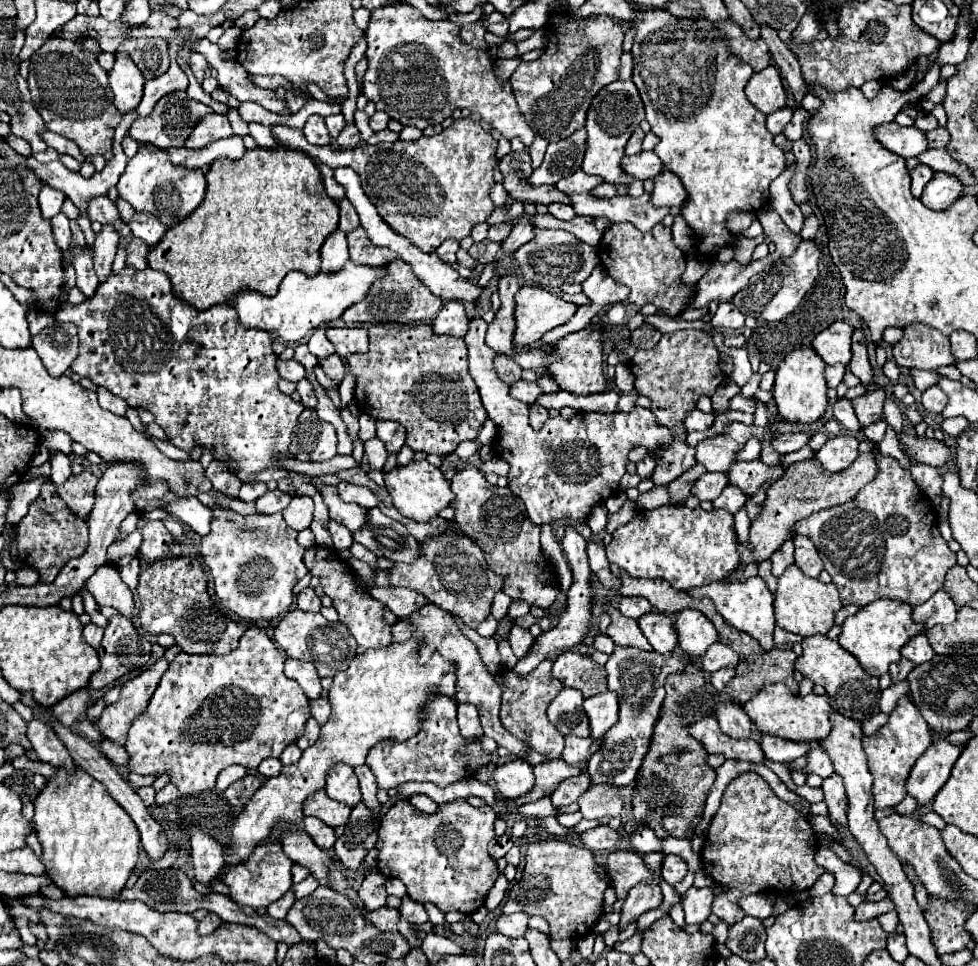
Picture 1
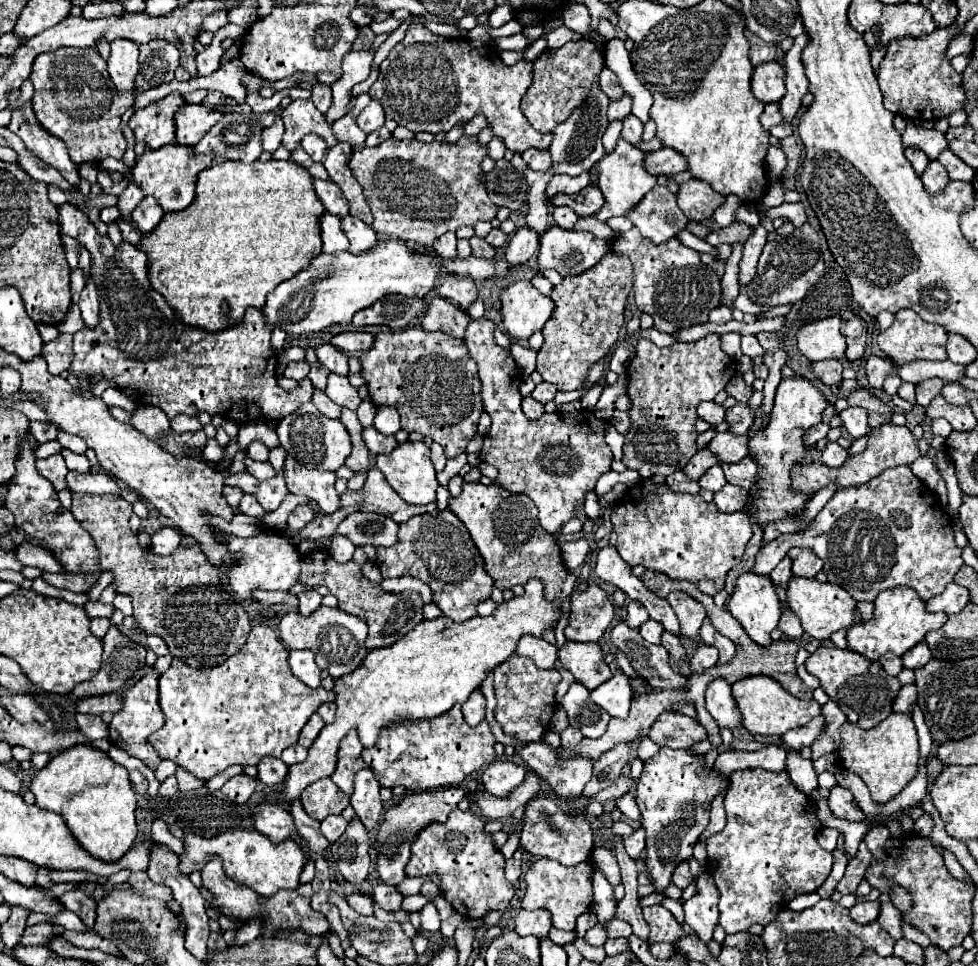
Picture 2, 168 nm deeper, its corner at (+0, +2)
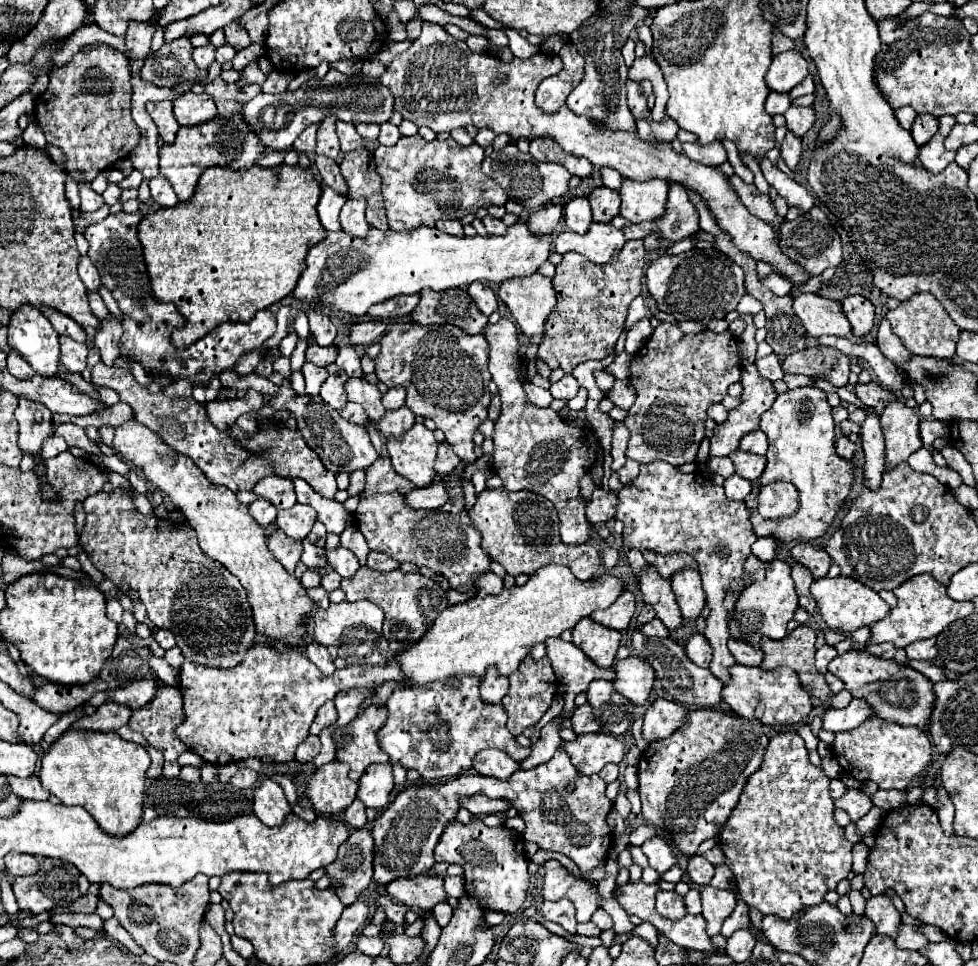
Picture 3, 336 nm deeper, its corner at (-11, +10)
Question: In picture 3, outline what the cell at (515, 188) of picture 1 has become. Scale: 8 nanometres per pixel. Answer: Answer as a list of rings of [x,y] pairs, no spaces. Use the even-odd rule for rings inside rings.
[[[606,186],[594,188],[588,194],[588,202],[592,206],[592,216],[596,222],[610,222],[614,216],[620,214],[620,194]]]

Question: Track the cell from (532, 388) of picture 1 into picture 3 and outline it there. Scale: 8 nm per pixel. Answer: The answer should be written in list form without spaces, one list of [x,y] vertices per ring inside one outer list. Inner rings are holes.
[[[566,374],[562,380],[558,380],[556,384],[552,384],[552,386],[550,386],[550,392],[552,392],[552,396],[554,396],[554,398],[570,400],[570,398],[574,398],[574,396],[576,396],[578,388],[580,388],[580,386],[578,386],[576,378],[574,378],[574,376],[570,376],[570,374]]]

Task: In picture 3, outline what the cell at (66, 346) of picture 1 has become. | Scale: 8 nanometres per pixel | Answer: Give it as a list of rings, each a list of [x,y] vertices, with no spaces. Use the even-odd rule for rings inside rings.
[[[60,336],[60,364],[68,372],[82,372],[86,368],[88,346],[72,340],[70,336]]]

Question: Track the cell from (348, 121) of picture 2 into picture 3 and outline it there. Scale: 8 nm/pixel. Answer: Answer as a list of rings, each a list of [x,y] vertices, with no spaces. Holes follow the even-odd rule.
[[[358,124],[356,130],[358,130],[358,134],[364,140],[376,140],[378,138],[378,132],[380,132],[380,126],[378,124]]]

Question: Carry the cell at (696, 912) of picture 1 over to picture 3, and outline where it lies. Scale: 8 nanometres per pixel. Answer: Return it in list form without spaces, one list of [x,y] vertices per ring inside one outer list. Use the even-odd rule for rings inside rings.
[[[714,886],[702,888],[702,916],[706,918],[708,936],[716,936],[722,928],[722,922],[732,914],[736,906],[736,894],[732,890],[722,890]]]

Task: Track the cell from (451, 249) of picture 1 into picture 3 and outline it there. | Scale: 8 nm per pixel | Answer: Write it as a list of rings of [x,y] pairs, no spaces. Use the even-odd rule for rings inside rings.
[[[438,220],[436,228],[452,236],[464,236],[464,226],[460,220]]]

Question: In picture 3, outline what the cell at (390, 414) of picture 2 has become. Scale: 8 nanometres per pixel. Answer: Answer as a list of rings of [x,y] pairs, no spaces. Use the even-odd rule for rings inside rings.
[[[390,388],[384,396],[382,396],[382,404],[386,410],[398,410],[404,406],[406,400],[406,390],[404,388]]]

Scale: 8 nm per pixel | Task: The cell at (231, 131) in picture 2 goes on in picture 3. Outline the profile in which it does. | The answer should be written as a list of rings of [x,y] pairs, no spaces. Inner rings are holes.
[[[330,70],[322,80],[312,78],[308,84],[300,86],[296,92],[284,94],[258,94],[248,104],[242,106],[242,120],[248,124],[248,130],[270,150],[288,150],[296,136],[312,122],[322,122],[326,114],[334,112],[338,120],[352,124],[384,124],[394,112],[394,98],[380,84],[378,78],[366,78],[362,74],[346,76],[338,70]]]

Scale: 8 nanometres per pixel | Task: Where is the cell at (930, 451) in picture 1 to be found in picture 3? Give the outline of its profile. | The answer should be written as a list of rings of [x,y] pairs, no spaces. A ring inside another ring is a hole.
[[[894,400],[884,408],[880,416],[880,424],[886,438],[886,446],[884,446],[886,470],[894,470],[900,462],[908,460],[910,454],[922,448],[922,440],[918,432],[920,418],[902,400]]]

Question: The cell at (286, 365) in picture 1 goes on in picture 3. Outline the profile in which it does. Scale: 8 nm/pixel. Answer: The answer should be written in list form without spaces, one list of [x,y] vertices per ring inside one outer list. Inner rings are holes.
[[[310,344],[306,348],[306,362],[312,362],[316,366],[326,366],[330,362],[334,362],[336,356],[336,346],[334,348],[322,348],[318,344]]]

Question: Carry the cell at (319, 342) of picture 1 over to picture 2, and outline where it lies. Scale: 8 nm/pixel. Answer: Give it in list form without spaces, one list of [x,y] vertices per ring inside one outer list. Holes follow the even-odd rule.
[[[321,344],[321,346],[317,346],[317,356],[319,356],[319,362],[325,368],[329,368],[333,374],[347,376],[349,366],[347,366],[345,354],[341,350],[337,350],[335,346],[329,346],[329,344]]]

